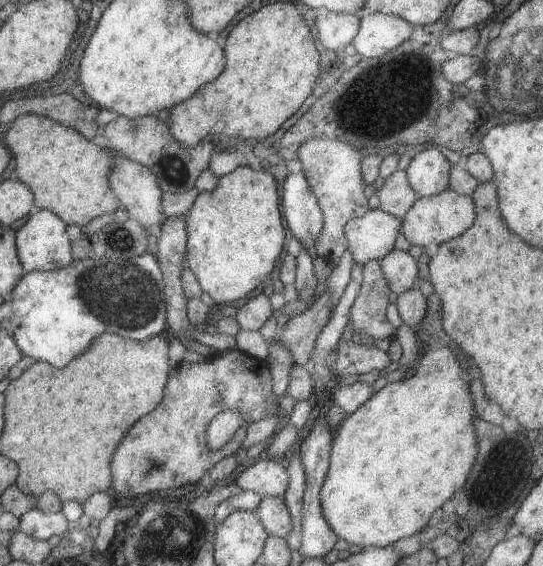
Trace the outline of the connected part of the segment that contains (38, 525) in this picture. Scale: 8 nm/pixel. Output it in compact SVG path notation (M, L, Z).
M34 508L19 518L18 530L33 539L48 540L53 535L61 537L69 527L60 512L42 513Z

